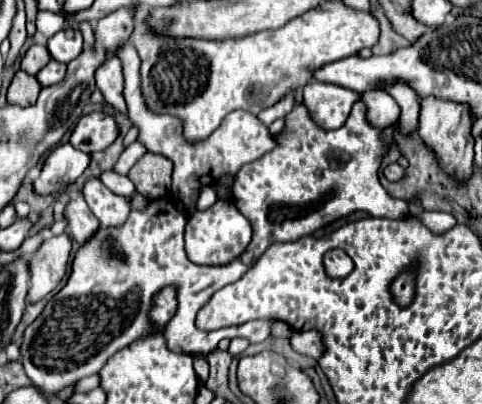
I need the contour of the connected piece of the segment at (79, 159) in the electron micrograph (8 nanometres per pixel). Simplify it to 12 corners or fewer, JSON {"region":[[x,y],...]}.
{"region":[[56,147],[36,179],[40,193],[60,191],[90,165],[90,153]]}

